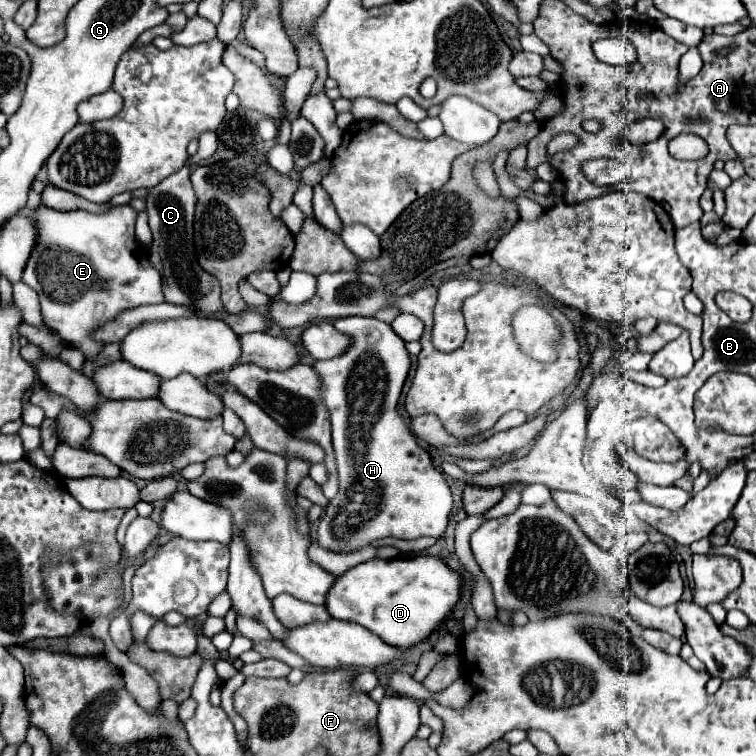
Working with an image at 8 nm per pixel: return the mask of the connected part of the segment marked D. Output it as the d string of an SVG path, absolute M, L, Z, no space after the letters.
M413 555L397 559L369 559L335 579L327 593L325 607L333 619L345 617L379 635L387 645L411 647L425 639L459 599L461 579L441 559Z

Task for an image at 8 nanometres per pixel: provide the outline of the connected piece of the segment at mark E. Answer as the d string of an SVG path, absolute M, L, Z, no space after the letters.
M39 205L29 211L29 217L37 225L37 243L31 251L31 257L27 259L21 281L25 281L31 289L37 291L43 323L55 333L59 333L67 345L81 349L85 357L95 357L103 347L103 343L95 343L89 337L93 329L97 329L125 309L165 301L159 271L151 267L147 251L135 241L137 211L131 205L111 205L103 213L57 211Z

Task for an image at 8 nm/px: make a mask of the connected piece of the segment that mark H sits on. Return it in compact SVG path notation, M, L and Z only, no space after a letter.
M343 317L335 319L335 329L351 337L347 353L327 361L315 361L313 369L323 381L319 399L331 413L333 427L333 449L339 469L339 493L325 507L319 519L317 543L329 551L355 551L369 545L373 539L397 537L397 539L419 539L419 537L441 537L449 513L453 507L451 491L443 479L443 473L431 463L427 449L417 445L409 425L397 413L397 401L411 369L411 355L405 349L403 339L391 329L391 325L373 317Z

